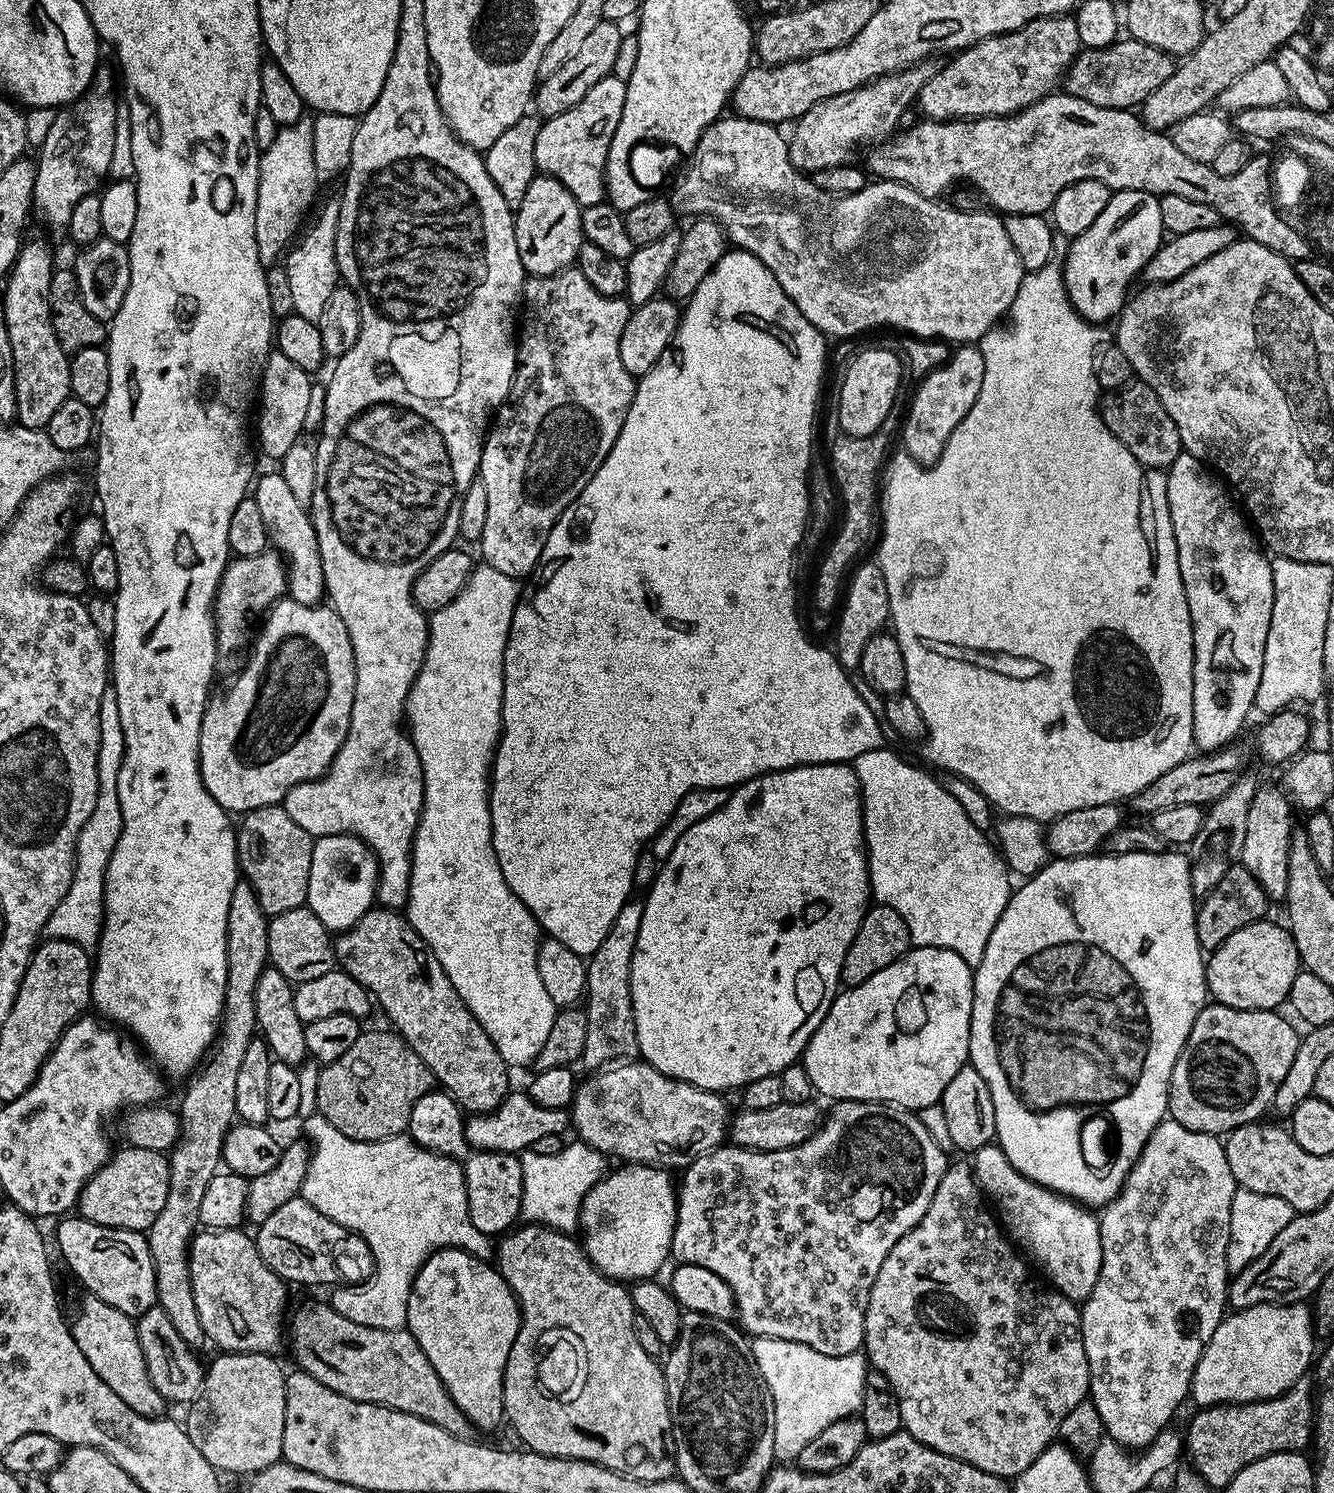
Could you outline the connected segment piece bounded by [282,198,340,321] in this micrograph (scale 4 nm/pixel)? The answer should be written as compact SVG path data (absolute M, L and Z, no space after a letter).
M332 198L332 201L321 210L316 225L305 234L304 241L287 253L288 261L284 260L282 264L290 286L292 311L307 320L319 321L322 310L326 310L330 294L334 294L338 287L340 271L336 265L336 227L339 213L340 201Z

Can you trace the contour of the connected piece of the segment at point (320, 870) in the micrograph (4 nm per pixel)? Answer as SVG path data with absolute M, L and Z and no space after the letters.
M321 836L312 845L310 882L306 906L326 926L329 933L339 934L353 928L374 906L378 887L378 861L371 848L357 836Z

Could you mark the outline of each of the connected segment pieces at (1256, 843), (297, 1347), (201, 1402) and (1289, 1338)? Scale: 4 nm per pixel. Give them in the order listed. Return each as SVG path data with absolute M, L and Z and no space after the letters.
M1257 787L1254 802L1250 802L1250 814L1246 818L1246 842L1242 842L1239 863L1262 886L1269 901L1283 901L1286 894L1286 870L1290 854L1290 838L1294 831L1292 825L1293 805L1283 787Z
M328 1302L304 1304L296 1313L294 1312L286 1324L286 1340L290 1348L292 1344L292 1352L296 1355L295 1367L299 1371L310 1374L310 1378L318 1378L322 1386L330 1386L330 1390L338 1394L346 1394L346 1398L381 1404L399 1412L409 1412L426 1422L434 1422L434 1426L442 1426L446 1434L454 1434L463 1440L473 1439L474 1425L462 1414L462 1410L458 1410L442 1378L438 1378L438 1370L430 1366L430 1358L422 1354L422 1346L418 1346L418 1342L409 1334L407 1327L382 1329L362 1326L338 1314L338 1310L332 1308Z
M225 1352L217 1357L212 1365L207 1365L200 1393L187 1405L188 1437L212 1468L221 1473L251 1474L277 1463L284 1455L282 1434L286 1430L286 1372L280 1369L277 1357L267 1352Z
M1307 1303L1259 1304L1233 1311L1225 1315L1218 1330L1214 1330L1210 1342L1204 1345L1202 1358L1194 1370L1191 1403L1196 1403L1200 1408L1210 1408L1213 1404L1249 1404L1255 1400L1281 1396L1290 1390L1290 1386L1294 1386L1294 1382L1305 1379L1307 1372L1304 1371L1307 1368L1309 1371L1313 1363L1316 1344L1318 1340L1314 1335L1313 1309Z

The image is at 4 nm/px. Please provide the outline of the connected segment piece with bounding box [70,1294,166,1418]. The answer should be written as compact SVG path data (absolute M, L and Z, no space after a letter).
M84 1294L80 1300L80 1309L76 1312L76 1321L71 1321L72 1337L78 1342L78 1350L86 1354L90 1366L94 1366L94 1374L134 1410L134 1414L143 1416L165 1415L166 1401L158 1390L154 1390L154 1382L150 1382L146 1370L146 1358L142 1358L142 1346L138 1346L138 1334L136 1333L136 1320L133 1317L122 1314L122 1310L114 1310L106 1302L102 1302L96 1296Z

